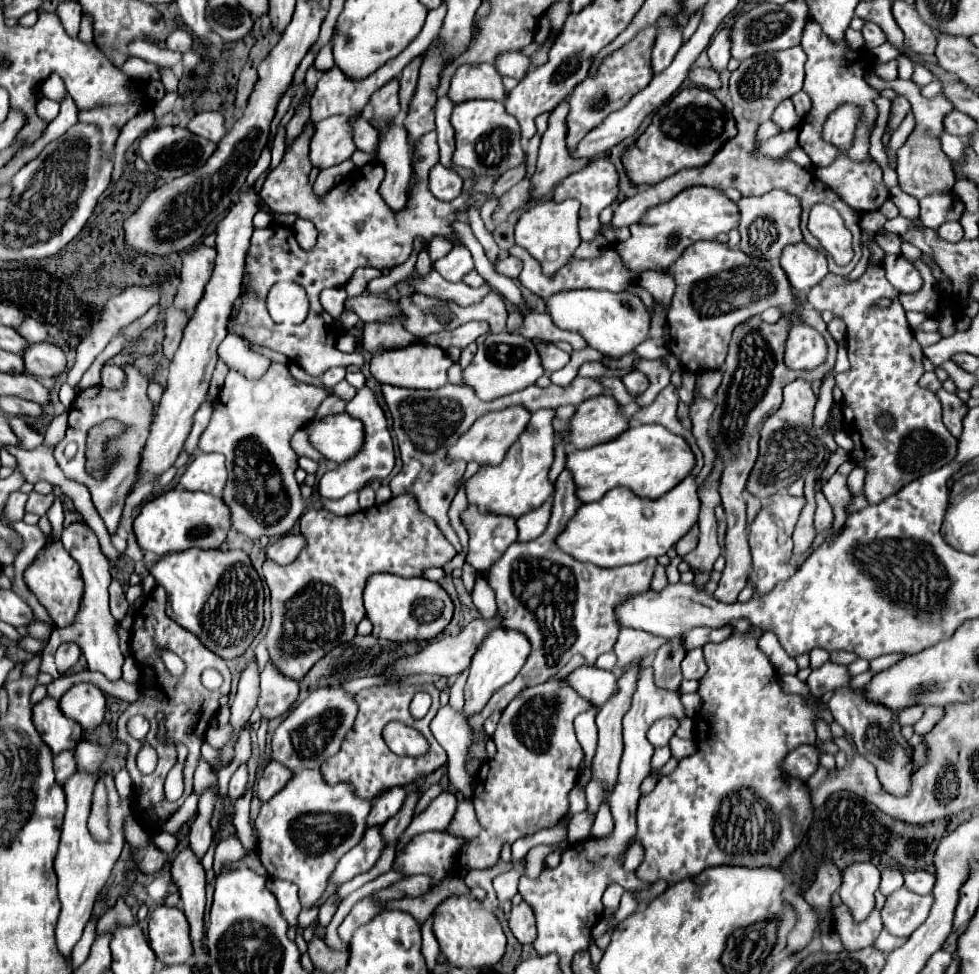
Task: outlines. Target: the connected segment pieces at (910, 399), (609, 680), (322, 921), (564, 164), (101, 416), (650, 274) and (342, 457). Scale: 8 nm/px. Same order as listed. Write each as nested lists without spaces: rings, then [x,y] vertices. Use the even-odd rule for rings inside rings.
[[[862,230],[861,244],[864,245],[864,247],[868,247],[868,251],[870,251],[868,267],[866,267],[866,271],[864,271],[862,277],[850,281],[848,277],[828,273],[828,275],[826,275],[814,289],[808,291],[808,303],[810,303],[812,309],[816,309],[816,311],[820,311],[820,313],[822,313],[822,311],[832,311],[834,317],[840,317],[840,319],[846,323],[846,331],[848,331],[848,335],[846,335],[846,337],[848,337],[848,347],[846,347],[846,349],[848,349],[850,369],[848,369],[846,373],[838,373],[834,379],[836,379],[836,385],[840,385],[840,389],[842,389],[842,393],[844,393],[844,397],[842,397],[844,431],[846,431],[846,433],[852,437],[852,441],[854,441],[854,449],[852,449],[850,457],[856,461],[856,465],[860,465],[860,467],[864,467],[864,469],[868,471],[868,475],[866,475],[866,483],[864,483],[864,495],[866,495],[868,503],[880,503],[880,501],[884,501],[886,497],[898,493],[904,485],[916,481],[918,477],[922,477],[922,475],[926,475],[926,473],[930,473],[930,471],[936,471],[936,469],[944,467],[946,463],[950,463],[950,461],[956,457],[956,449],[958,449],[958,441],[950,435],[950,431],[948,431],[948,429],[944,427],[944,423],[942,423],[942,407],[940,407],[936,395],[934,395],[932,391],[922,389],[922,387],[918,385],[918,379],[920,379],[920,375],[924,373],[924,369],[922,369],[922,347],[920,347],[918,341],[914,339],[914,333],[912,333],[912,329],[910,329],[910,325],[908,325],[908,321],[906,321],[906,313],[904,313],[904,309],[902,309],[902,305],[900,305],[900,301],[898,301],[898,295],[900,295],[898,289],[894,289],[894,287],[890,285],[890,281],[886,281],[886,271],[882,269],[882,261],[884,261],[884,257],[886,257],[886,253],[880,249],[880,245],[876,244],[875,238],[876,236],[870,238],[870,235],[865,230]],[[882,297],[890,299],[890,305],[888,305],[886,309],[872,309],[872,303],[878,301],[878,299],[882,299]],[[882,415],[892,417],[892,427],[884,427],[884,425],[880,425],[880,417],[882,417]]]
[[[582,665],[570,675],[562,677],[562,681],[566,681],[566,685],[570,685],[580,697],[592,701],[594,705],[604,705],[616,691],[616,675],[594,665]]]
[[[336,893],[328,897],[324,904],[322,904],[319,908],[318,913],[319,925],[322,925],[322,927],[326,927],[330,923],[332,917],[337,911],[338,905],[339,903]]]
[[[562,101],[548,119],[548,129],[542,135],[538,161],[536,161],[536,173],[532,175],[532,199],[540,199],[548,191],[556,187],[564,177],[568,177],[574,171],[580,171],[588,159],[574,161],[568,157],[566,151],[566,117],[570,113],[568,101]]]
[[[126,363],[126,365],[122,365],[122,369],[126,373],[126,385],[122,389],[112,391],[112,389],[106,389],[102,385],[96,385],[96,387],[88,387],[88,389],[80,391],[76,395],[76,399],[74,399],[74,403],[70,407],[70,415],[68,415],[66,437],[54,449],[54,457],[56,457],[58,465],[60,465],[60,469],[64,471],[64,475],[68,479],[78,481],[78,483],[88,487],[88,491],[92,495],[92,501],[94,501],[94,507],[100,513],[100,517],[104,519],[106,529],[108,529],[110,535],[116,533],[116,529],[120,525],[120,517],[122,517],[126,497],[130,495],[136,481],[140,479],[142,449],[146,447],[146,441],[148,441],[148,435],[150,435],[150,425],[152,425],[154,417],[156,417],[156,403],[152,403],[148,393],[146,393],[146,389],[148,389],[146,375],[134,363]],[[106,419],[122,421],[122,425],[126,425],[126,433],[122,433],[122,437],[118,437],[118,449],[108,449],[110,465],[106,465],[104,477],[96,479],[86,469],[86,433],[90,433],[90,429],[94,425],[100,425]],[[66,443],[76,443],[78,445],[78,453],[70,461],[66,461],[66,457],[64,457]]]
[[[644,271],[638,279],[638,283],[664,307],[664,313],[668,313],[676,283],[668,273],[656,273],[656,271]]]
[[[348,413],[326,415],[322,419],[314,419],[310,425],[304,425],[310,445],[320,451],[320,455],[328,461],[342,463],[350,459],[364,441],[362,423]]]

